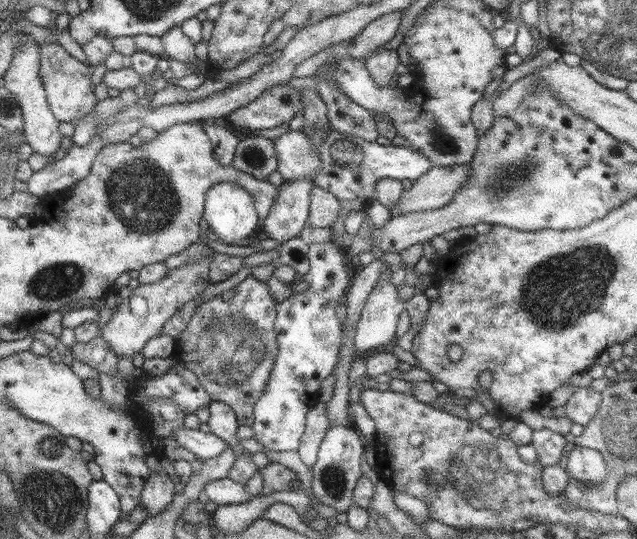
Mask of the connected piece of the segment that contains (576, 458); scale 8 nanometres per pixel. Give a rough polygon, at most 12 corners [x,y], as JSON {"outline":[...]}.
{"outline":[[574,447],[566,455],[572,479],[597,484],[606,465],[596,450]]}

